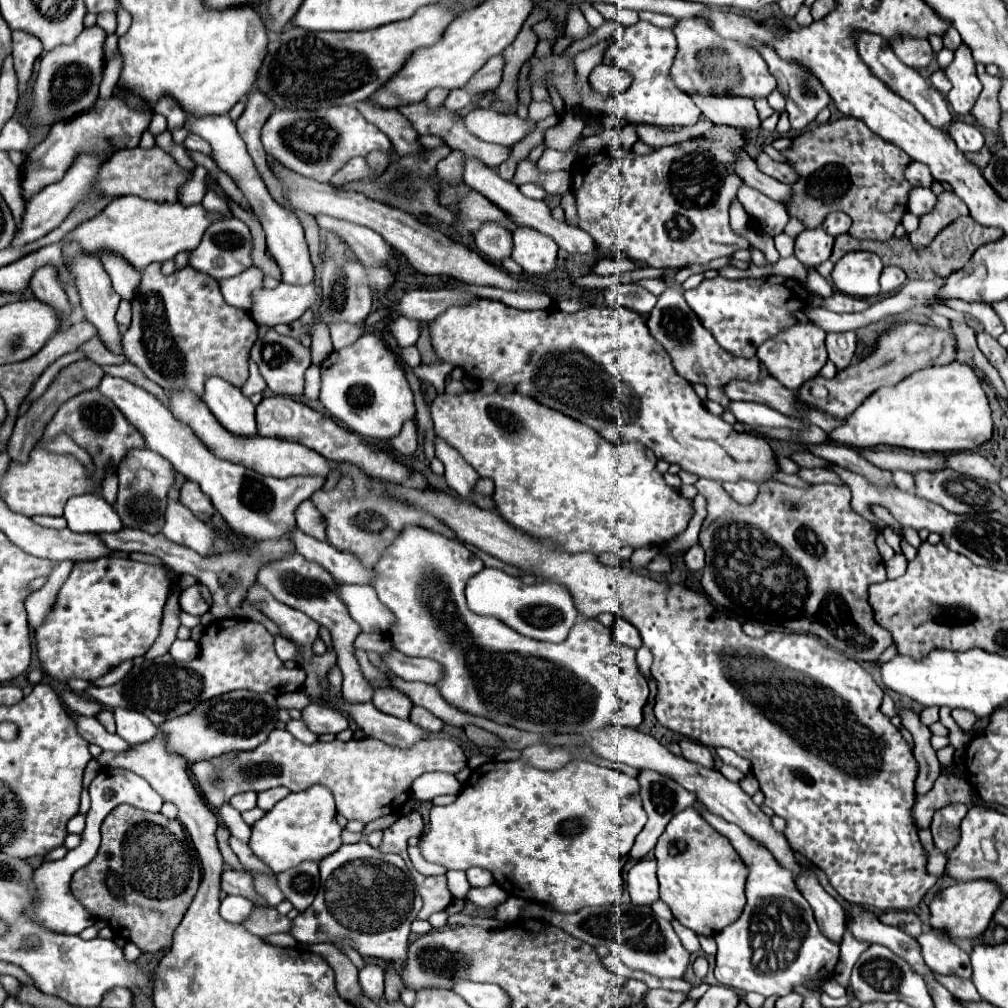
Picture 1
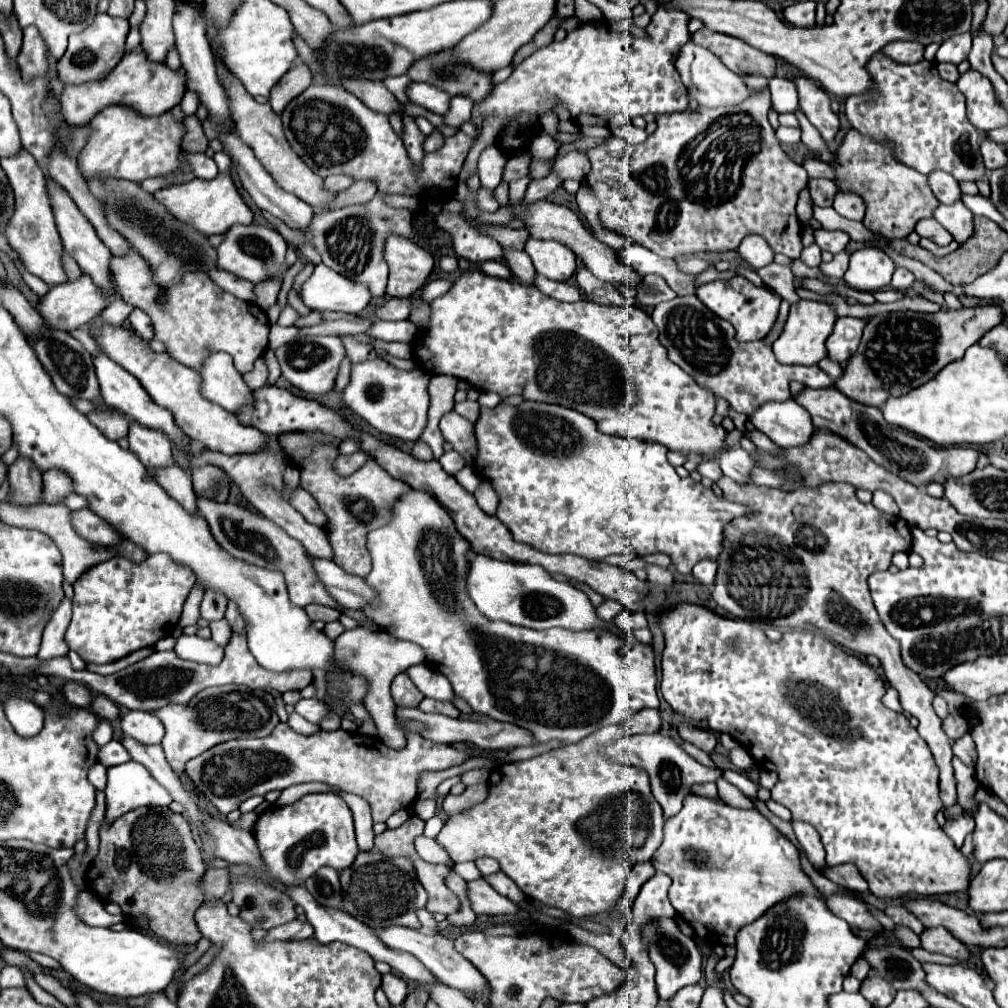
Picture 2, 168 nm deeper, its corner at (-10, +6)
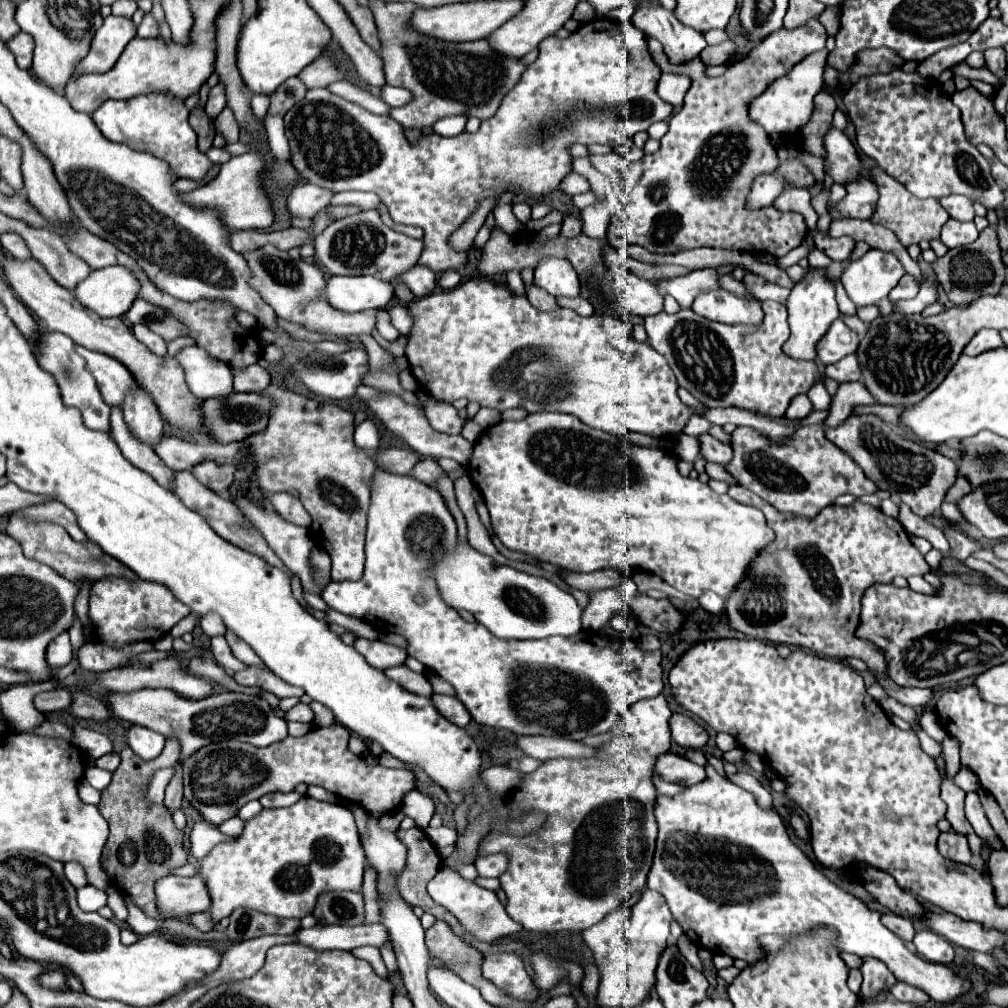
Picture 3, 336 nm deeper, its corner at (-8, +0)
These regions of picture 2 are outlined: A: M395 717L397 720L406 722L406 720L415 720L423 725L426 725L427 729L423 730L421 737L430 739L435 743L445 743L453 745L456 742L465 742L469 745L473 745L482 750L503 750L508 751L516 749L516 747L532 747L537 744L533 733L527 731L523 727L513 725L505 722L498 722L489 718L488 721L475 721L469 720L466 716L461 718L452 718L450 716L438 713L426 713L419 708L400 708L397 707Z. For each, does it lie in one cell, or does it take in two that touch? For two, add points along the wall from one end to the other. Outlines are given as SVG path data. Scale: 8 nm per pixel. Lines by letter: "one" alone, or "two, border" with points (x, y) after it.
A: one

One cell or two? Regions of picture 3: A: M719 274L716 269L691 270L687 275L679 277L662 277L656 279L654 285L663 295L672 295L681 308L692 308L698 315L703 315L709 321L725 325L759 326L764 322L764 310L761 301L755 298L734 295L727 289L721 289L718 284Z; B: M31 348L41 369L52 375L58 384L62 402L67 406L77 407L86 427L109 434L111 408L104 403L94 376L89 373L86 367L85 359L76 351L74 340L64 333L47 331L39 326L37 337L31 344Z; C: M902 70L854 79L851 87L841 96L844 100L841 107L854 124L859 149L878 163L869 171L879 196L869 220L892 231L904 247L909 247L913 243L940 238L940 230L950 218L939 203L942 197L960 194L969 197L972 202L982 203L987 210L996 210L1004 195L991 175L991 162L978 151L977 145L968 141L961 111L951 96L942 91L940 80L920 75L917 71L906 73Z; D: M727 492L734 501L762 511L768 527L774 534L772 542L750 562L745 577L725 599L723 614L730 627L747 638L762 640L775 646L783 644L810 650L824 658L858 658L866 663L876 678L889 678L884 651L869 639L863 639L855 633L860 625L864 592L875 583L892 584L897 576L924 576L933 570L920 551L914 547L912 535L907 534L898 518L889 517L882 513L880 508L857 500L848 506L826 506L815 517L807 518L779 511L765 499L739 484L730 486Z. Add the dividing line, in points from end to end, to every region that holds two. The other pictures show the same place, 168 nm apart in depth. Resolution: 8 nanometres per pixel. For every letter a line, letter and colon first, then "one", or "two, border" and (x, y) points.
A: two, border (719, 288), (698, 294), (691, 302), (691, 307)
B: one
C: two, border (877, 165), (901, 182), (914, 195), (920, 198), (932, 197), (938, 200)
D: one

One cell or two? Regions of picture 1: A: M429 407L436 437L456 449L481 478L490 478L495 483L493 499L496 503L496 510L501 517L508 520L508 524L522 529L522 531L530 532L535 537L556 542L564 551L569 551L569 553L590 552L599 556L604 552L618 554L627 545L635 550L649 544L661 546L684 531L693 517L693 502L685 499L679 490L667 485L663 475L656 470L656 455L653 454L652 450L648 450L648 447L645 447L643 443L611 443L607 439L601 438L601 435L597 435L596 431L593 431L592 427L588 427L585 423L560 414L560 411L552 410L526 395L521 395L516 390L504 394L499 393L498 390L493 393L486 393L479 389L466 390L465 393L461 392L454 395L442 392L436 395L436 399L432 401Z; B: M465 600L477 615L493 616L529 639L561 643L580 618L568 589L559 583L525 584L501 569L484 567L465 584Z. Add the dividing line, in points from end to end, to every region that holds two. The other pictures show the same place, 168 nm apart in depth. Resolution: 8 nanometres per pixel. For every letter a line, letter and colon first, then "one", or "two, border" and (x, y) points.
A: one
B: one

